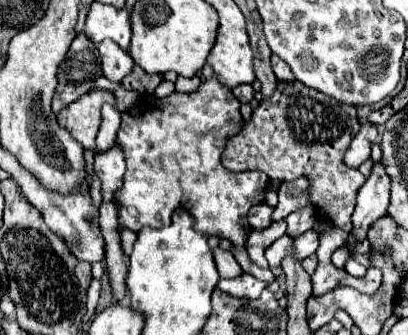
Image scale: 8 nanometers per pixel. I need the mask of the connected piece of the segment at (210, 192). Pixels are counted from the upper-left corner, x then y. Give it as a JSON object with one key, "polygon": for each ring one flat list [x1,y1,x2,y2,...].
{"polygon":[[211,76,211,78,203,80,195,92,189,92,189,94,173,92,165,98,145,96,133,108,123,112,121,128,119,128,115,139,127,160,123,190,119,192,119,218,125,228,139,232,145,226,153,226,153,228,167,226,173,210,185,208,193,216,193,228,197,232,203,232,205,236,219,236,219,238,229,240,235,246,233,256,239,262,239,266,243,268,243,272,249,272,269,284,275,280,271,270,261,268,255,262,251,262,251,258,245,250,245,242,249,238,247,212,251,206,265,202,269,178,267,178,267,174,257,172,257,170,235,174,235,172,225,170,219,162,227,140,243,128,243,118,241,118,239,106,241,104,233,96,233,92,227,86,223,86,217,80,217,76]]}

